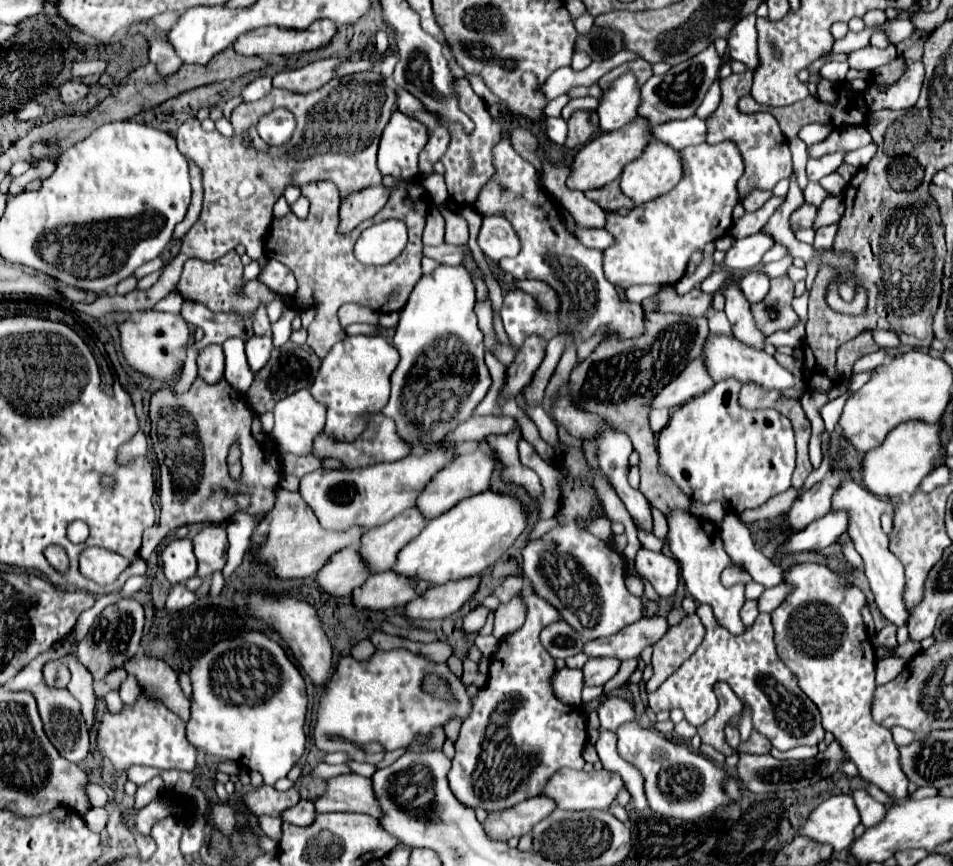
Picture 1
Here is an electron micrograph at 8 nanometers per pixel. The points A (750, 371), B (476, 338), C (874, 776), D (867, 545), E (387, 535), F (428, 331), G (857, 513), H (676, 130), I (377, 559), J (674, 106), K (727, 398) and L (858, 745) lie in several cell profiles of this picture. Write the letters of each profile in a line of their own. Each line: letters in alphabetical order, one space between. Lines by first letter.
A
B F
C L
D G
E I
H
J
K

